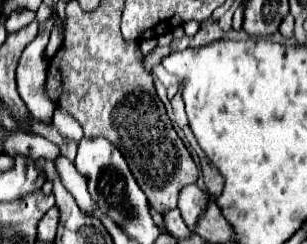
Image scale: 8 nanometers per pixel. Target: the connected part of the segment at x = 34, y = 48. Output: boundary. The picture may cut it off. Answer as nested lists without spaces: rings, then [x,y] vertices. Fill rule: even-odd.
[[[46,20],[44,28],[36,34],[36,38],[24,48],[18,70],[16,70],[16,80],[18,80],[18,94],[24,100],[26,108],[30,114],[42,122],[52,120],[52,112],[56,104],[50,100],[46,94],[46,72],[48,72],[48,62],[44,60],[44,50],[50,40],[54,20]]]

